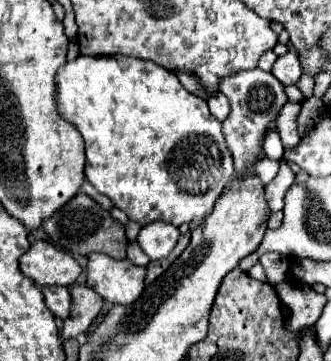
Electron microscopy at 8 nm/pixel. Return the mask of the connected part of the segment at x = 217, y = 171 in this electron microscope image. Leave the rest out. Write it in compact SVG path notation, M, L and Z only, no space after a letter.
M78 55L74 61L68 61L66 65L62 65L58 69L56 87L58 87L58 111L60 111L60 115L66 121L76 125L76 129L80 131L80 135L84 137L84 143L86 143L86 179L94 185L94 189L98 193L106 195L118 209L122 209L130 221L138 221L140 225L148 225L152 221L166 221L166 223L180 227L182 223L198 225L204 221L204 217L208 217L208 213L212 213L216 199L220 197L224 187L230 183L230 179L234 179L232 153L226 147L226 141L224 141L224 135L220 129L220 121L216 117L212 117L206 101L192 95L190 91L186 91L174 73L168 73L164 67L160 67L152 61L138 59L138 57Z

